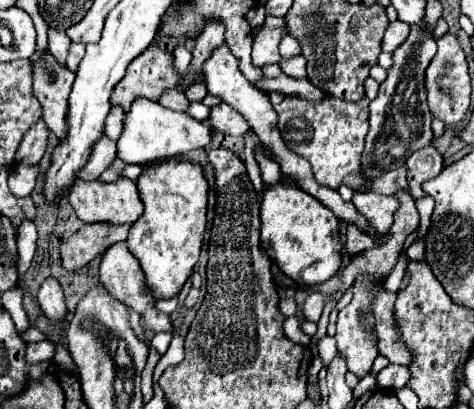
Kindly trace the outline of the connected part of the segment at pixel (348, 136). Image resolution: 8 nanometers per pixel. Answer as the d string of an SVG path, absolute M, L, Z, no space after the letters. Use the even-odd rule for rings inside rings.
M287 95L279 105L275 105L275 111L279 115L279 133L285 141L285 145L291 145L291 151L301 155L311 163L313 175L319 185L325 185L329 189L337 189L339 185L347 185L353 191L359 191L367 187L373 193L381 195L393 195L399 189L407 189L407 167L393 169L393 173L385 173L375 179L367 179L361 171L361 153L365 147L365 135L369 127L369 111L367 111L367 95L359 101L343 101L331 95L325 95L321 101L301 99L297 95Z

